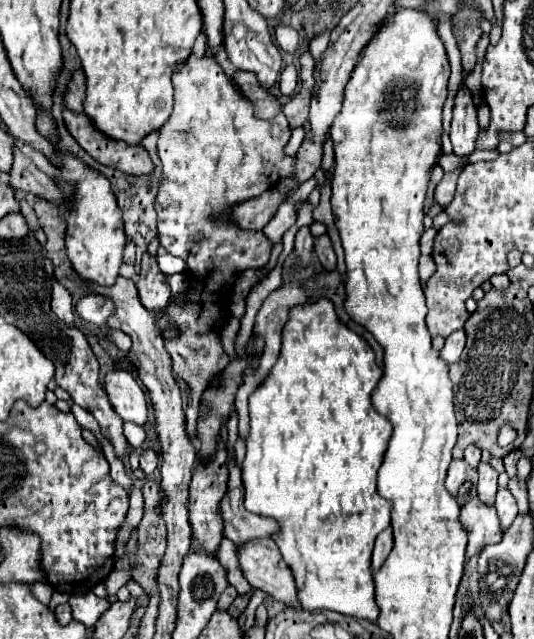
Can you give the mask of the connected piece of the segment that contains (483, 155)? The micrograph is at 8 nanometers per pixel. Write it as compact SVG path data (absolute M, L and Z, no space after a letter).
M475 150L468 159L460 164L460 168L464 168L466 164L471 164L472 162L478 162L478 161L488 161L488 160L494 160L499 156L499 153L497 150Z

